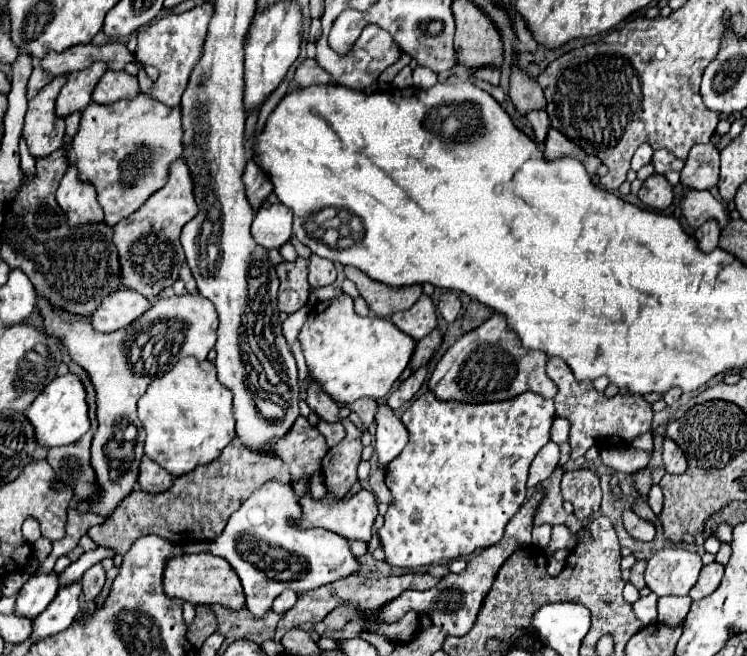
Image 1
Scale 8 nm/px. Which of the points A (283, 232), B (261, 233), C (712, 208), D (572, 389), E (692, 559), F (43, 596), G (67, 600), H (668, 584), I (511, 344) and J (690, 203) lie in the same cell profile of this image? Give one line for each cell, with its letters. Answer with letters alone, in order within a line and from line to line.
A B
C J
D
E H
F
G
I

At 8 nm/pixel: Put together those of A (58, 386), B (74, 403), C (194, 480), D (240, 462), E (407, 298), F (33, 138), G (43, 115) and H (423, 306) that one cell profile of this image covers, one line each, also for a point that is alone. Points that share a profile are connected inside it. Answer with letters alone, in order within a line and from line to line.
A B
C D
E
F G
H

